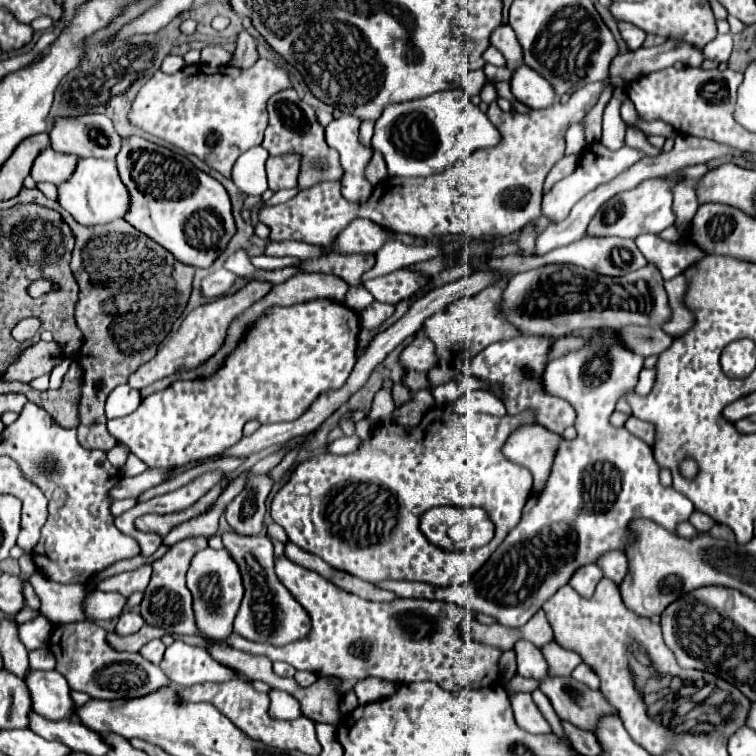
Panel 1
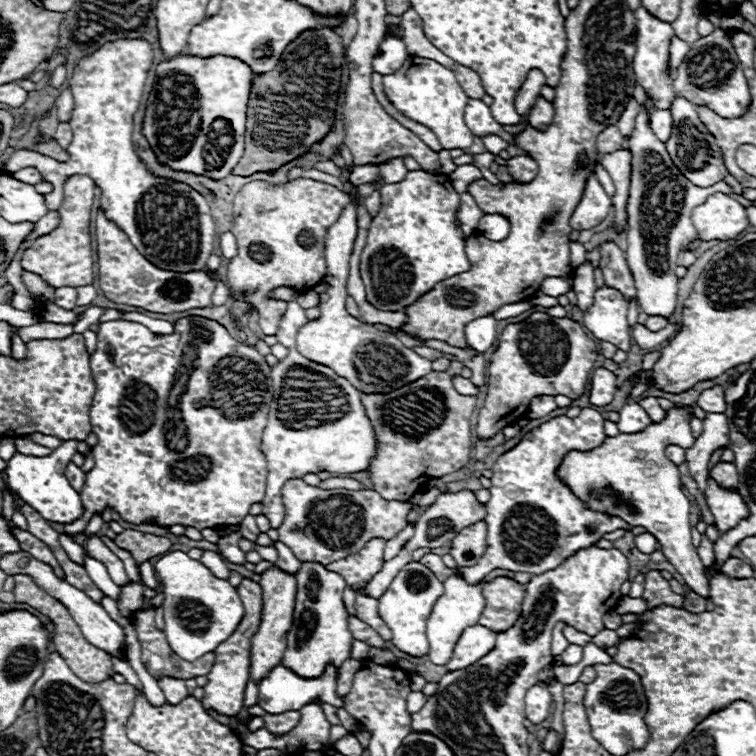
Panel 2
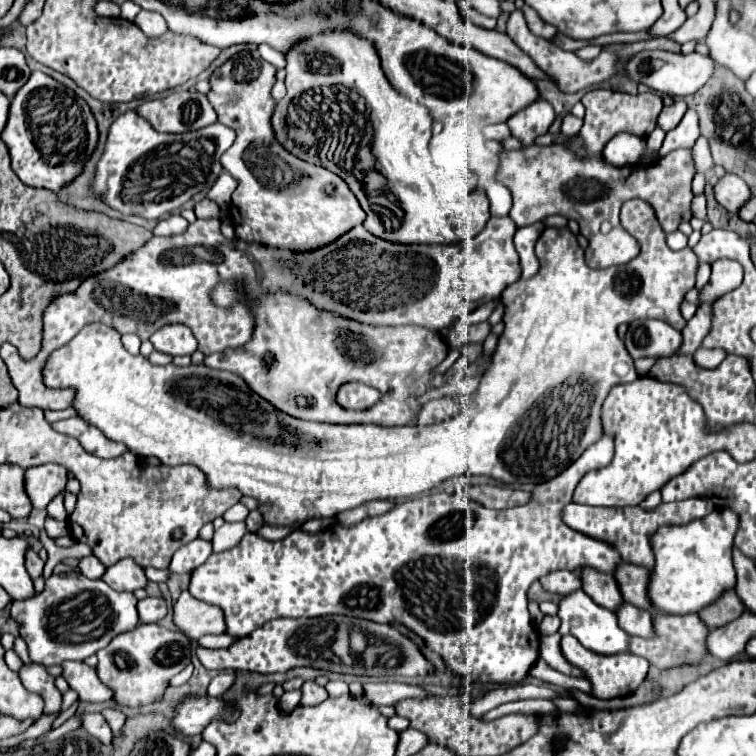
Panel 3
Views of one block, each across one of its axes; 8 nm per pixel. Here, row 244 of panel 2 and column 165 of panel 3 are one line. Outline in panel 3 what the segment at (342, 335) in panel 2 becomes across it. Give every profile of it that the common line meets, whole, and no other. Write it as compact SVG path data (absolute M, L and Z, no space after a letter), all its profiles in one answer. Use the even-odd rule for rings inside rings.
M168 324L160 330L156 330L152 334L150 342L154 344L154 348L158 352L164 352L170 356L186 356L198 348L192 330L182 324Z

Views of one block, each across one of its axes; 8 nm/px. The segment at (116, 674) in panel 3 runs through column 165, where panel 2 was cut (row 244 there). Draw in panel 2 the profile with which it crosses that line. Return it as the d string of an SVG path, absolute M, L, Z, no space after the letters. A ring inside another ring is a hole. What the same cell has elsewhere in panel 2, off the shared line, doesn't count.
M646 98L644 108L636 116L636 126L632 134L624 140L626 150L630 150L632 172L630 172L630 194L626 202L626 260L636 282L636 298L642 312L650 316L670 316L676 308L678 278L674 272L678 254L688 250L692 242L698 240L698 232L692 224L692 210L702 204L714 192L732 194L732 188L724 182L716 182L710 188L694 186L672 162L666 144L660 142L650 130L650 114L656 110L650 98Z

